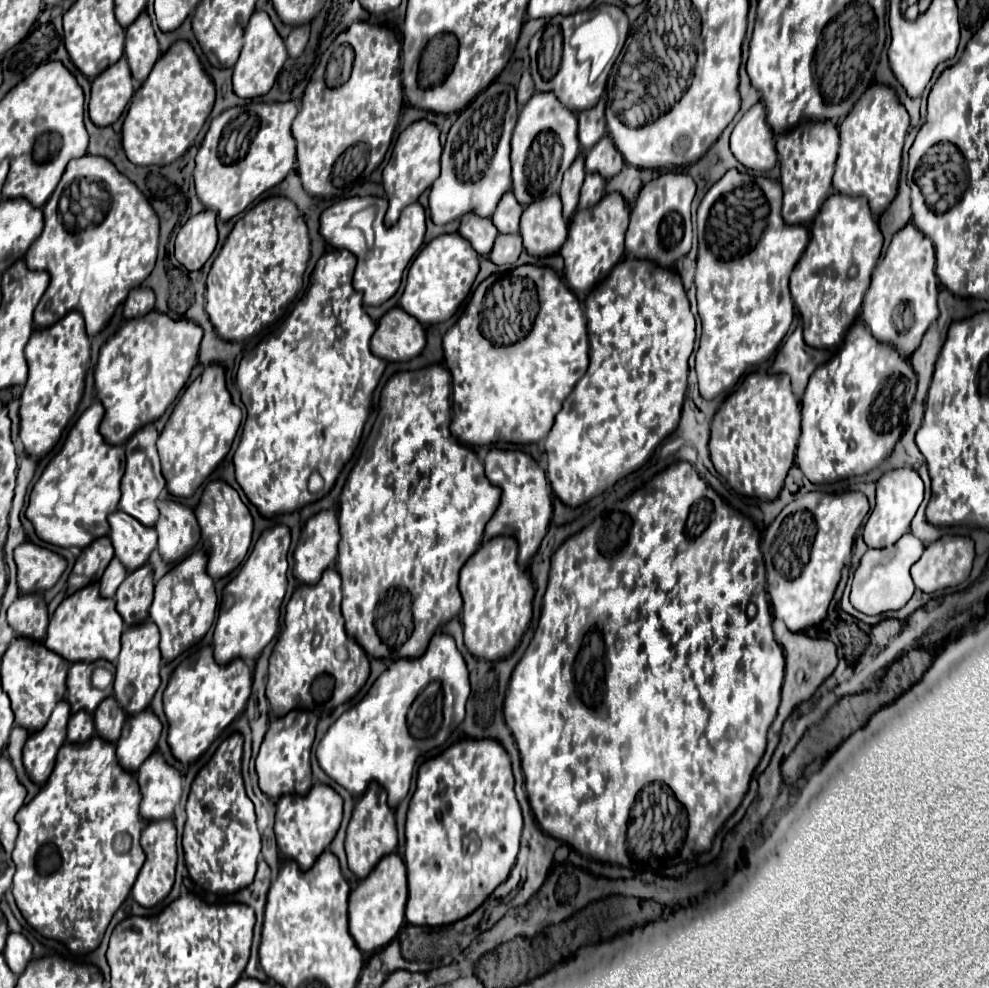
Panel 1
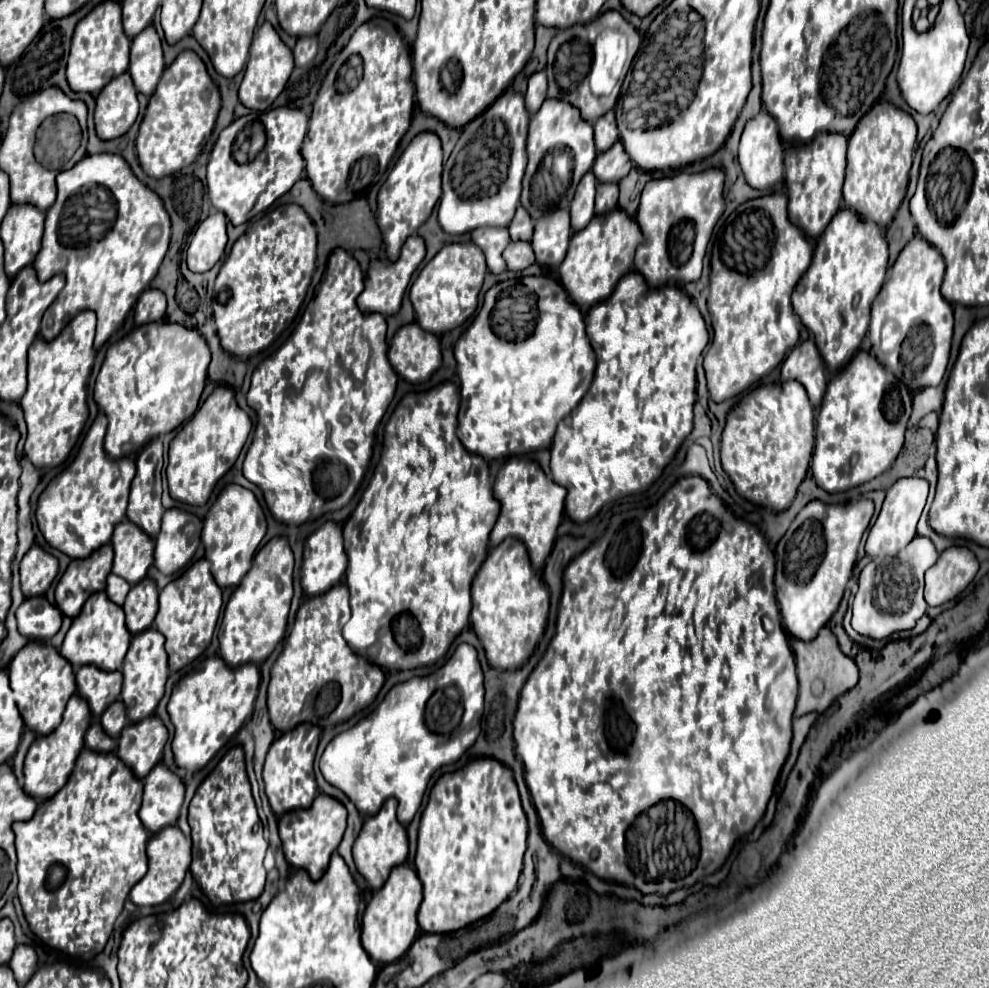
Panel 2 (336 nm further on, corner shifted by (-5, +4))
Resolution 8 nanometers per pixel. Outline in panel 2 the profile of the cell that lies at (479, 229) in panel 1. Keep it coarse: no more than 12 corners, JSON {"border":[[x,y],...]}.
{"border":[[477,228],[471,240],[485,252],[489,272],[507,270],[507,228]]}

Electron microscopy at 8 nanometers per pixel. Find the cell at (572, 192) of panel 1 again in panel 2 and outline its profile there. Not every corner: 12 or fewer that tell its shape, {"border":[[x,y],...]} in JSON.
{"border":[[587,172],[571,202],[571,228],[583,230],[595,216],[593,172]]}

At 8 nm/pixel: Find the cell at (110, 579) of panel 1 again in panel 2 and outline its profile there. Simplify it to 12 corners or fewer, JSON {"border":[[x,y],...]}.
{"border":[[109,574],[107,596],[123,606],[131,586],[123,578]]}

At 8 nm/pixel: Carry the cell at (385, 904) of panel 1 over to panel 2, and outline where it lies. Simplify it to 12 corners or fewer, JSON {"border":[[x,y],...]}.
{"border":[[395,866],[363,912],[361,944],[383,964],[419,934],[421,882]]}

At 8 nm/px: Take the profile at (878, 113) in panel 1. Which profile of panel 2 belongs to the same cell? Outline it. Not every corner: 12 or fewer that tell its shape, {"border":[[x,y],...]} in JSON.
{"border":[[875,104],[849,138],[843,200],[881,228],[905,198],[915,120]]}

